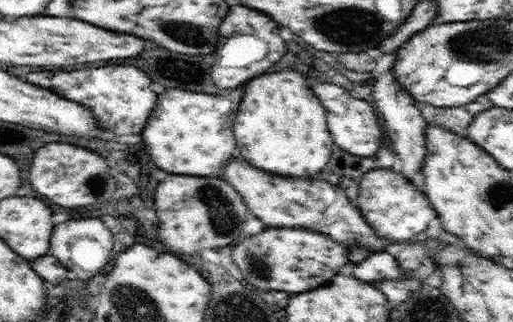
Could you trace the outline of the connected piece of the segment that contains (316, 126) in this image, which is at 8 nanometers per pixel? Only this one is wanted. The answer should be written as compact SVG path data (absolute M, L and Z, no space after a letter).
M285 70L255 78L244 90L241 108L237 111L232 129L237 140L237 156L247 164L258 169L273 172L281 177L313 177L319 175L321 168L329 162L333 140L327 130L325 108L307 84L307 78L297 70Z

